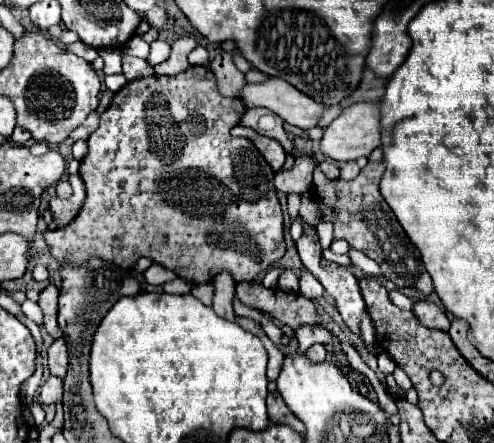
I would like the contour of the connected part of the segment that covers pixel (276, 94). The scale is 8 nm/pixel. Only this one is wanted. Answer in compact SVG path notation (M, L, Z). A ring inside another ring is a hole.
M269 78L263 84L247 84L239 96L243 96L243 102L247 102L247 108L265 106L281 116L287 124L305 130L319 126L321 116L327 110L327 104L321 104L307 94L299 94L295 86L281 78Z

